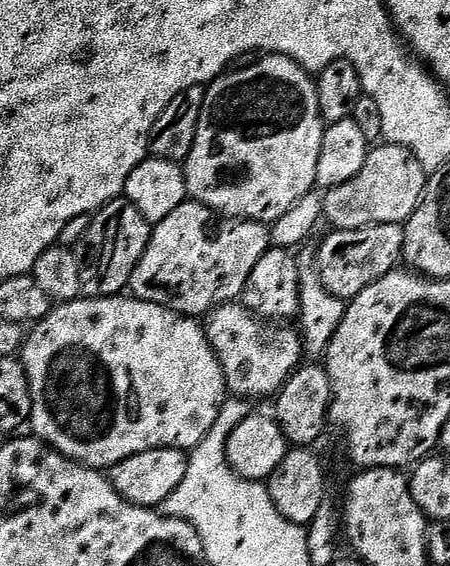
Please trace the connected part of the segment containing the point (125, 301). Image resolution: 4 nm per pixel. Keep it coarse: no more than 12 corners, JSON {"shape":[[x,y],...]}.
{"shape":[[51,307],[33,435],[87,468],[189,450],[228,396],[197,319]]}

